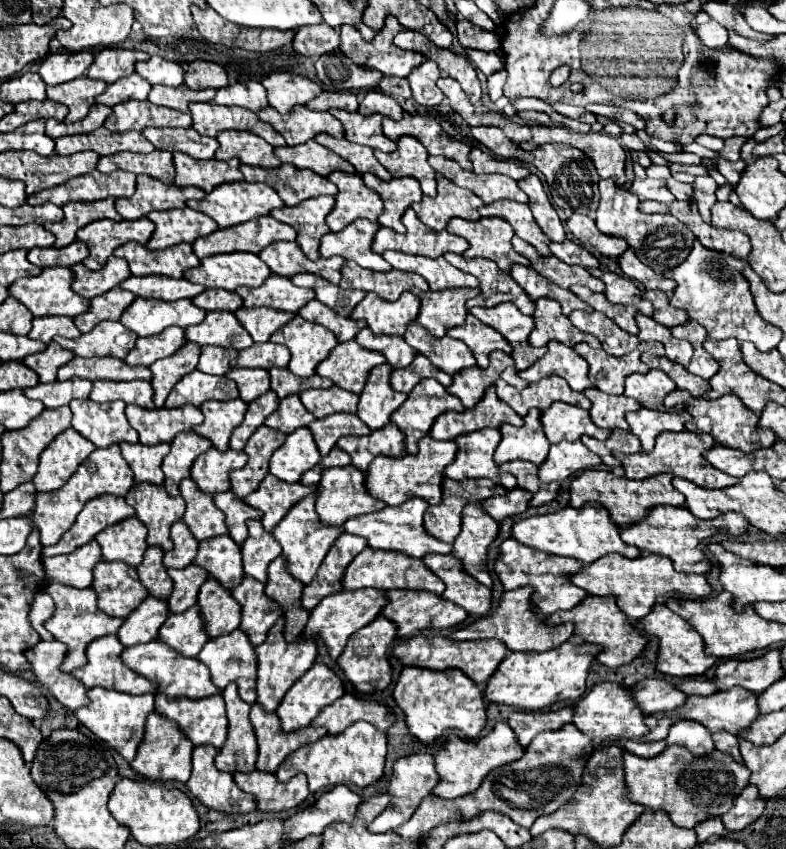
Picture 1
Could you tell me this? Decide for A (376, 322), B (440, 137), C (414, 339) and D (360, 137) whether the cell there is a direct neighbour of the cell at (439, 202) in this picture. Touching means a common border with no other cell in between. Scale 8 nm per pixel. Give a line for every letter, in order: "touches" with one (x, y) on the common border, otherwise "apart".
A: apart
B: apart
C: apart
D: apart

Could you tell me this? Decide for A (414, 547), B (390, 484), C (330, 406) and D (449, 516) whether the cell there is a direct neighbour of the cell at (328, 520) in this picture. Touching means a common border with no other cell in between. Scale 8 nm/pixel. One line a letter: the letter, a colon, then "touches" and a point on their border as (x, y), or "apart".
A: touches (363, 514)
B: touches (369, 494)
C: apart
D: apart

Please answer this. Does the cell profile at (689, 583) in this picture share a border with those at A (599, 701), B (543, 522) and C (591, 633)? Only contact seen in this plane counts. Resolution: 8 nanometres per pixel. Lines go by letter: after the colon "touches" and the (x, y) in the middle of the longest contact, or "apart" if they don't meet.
A: apart
B: touches (615, 552)
C: touches (616, 603)

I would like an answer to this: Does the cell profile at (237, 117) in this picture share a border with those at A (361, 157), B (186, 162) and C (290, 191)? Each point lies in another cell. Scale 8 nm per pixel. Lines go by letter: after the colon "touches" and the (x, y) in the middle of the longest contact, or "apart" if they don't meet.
A: apart
B: apart
C: apart

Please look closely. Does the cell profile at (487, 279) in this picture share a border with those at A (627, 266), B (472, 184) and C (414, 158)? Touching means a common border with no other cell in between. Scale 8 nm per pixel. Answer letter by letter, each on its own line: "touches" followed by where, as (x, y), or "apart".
A: apart
B: apart
C: apart

